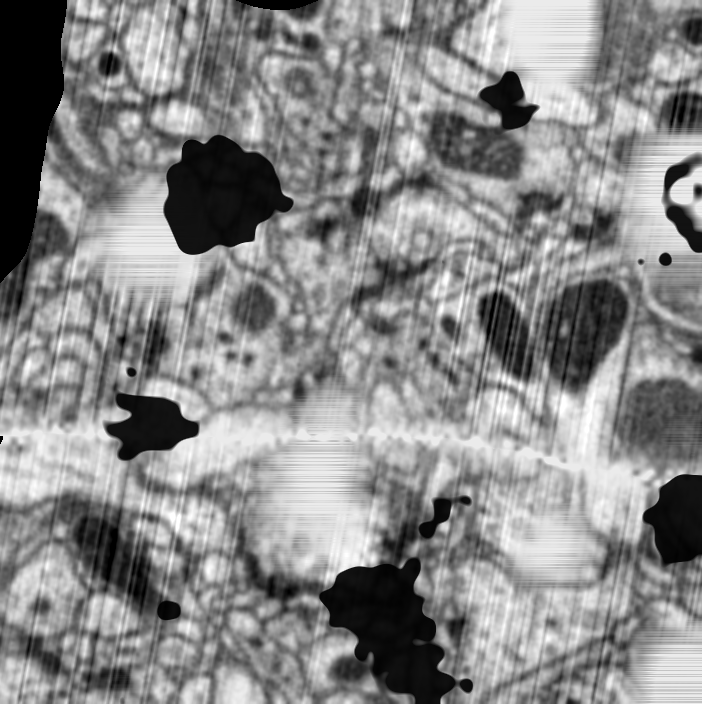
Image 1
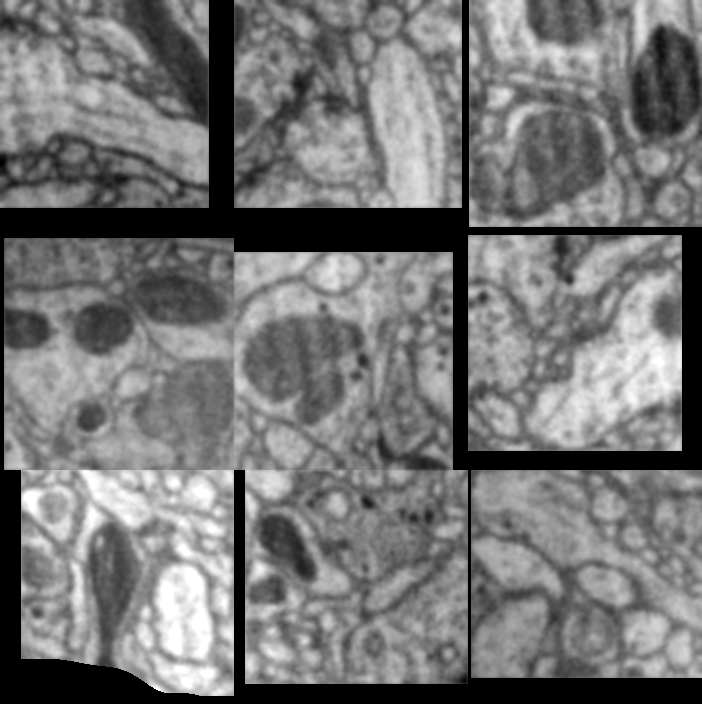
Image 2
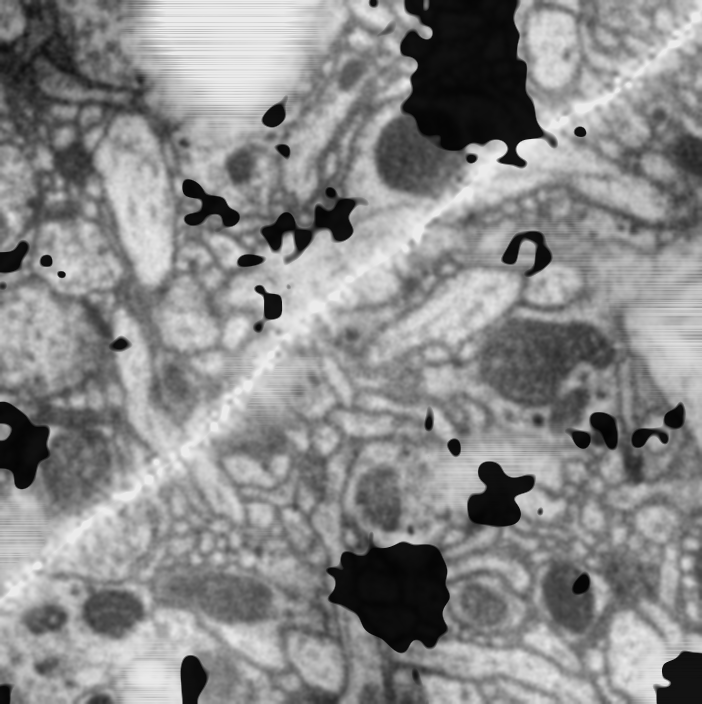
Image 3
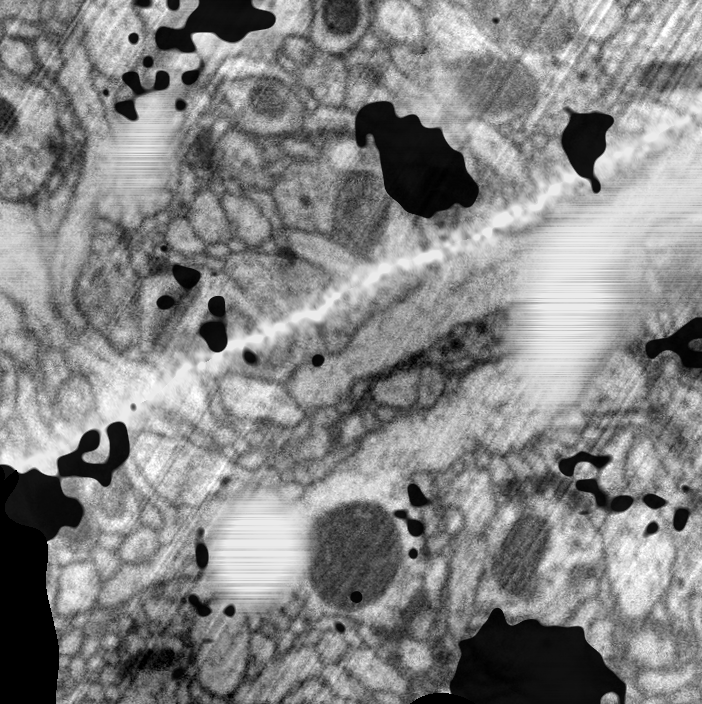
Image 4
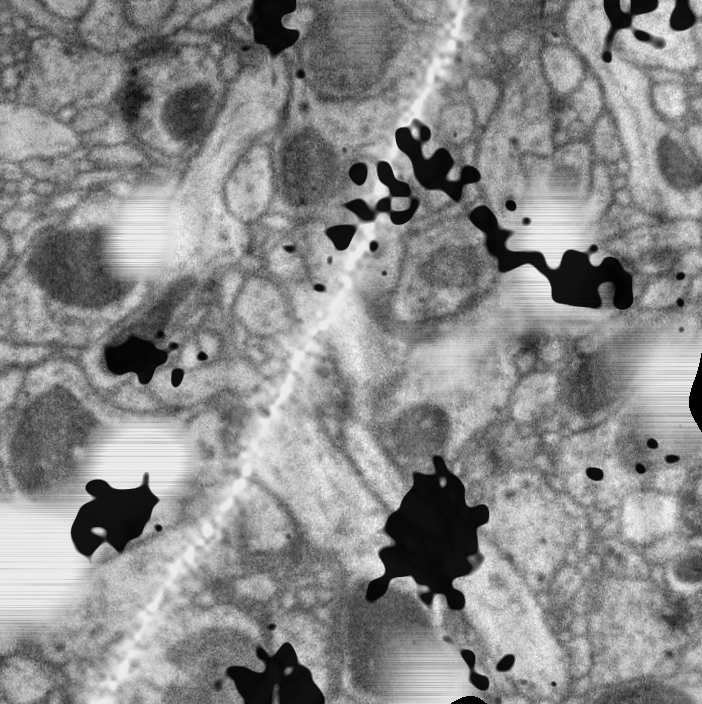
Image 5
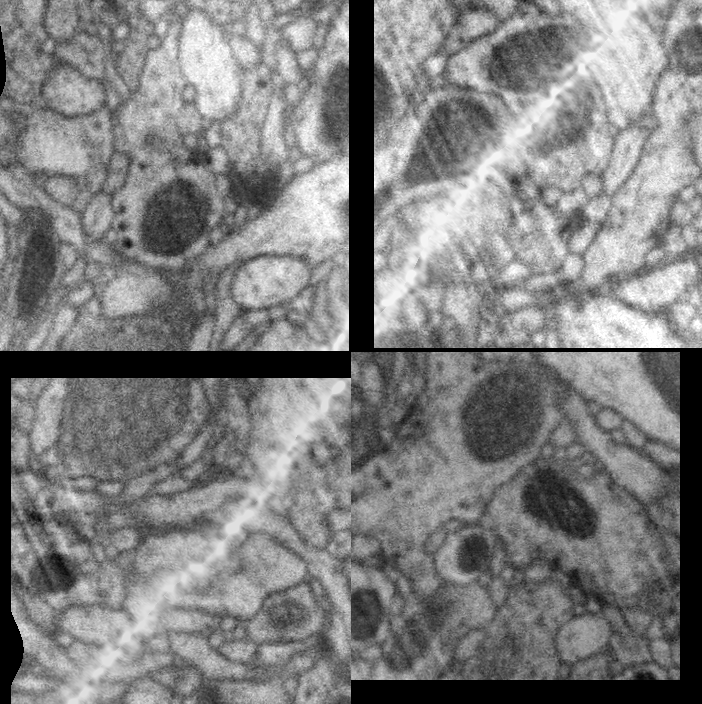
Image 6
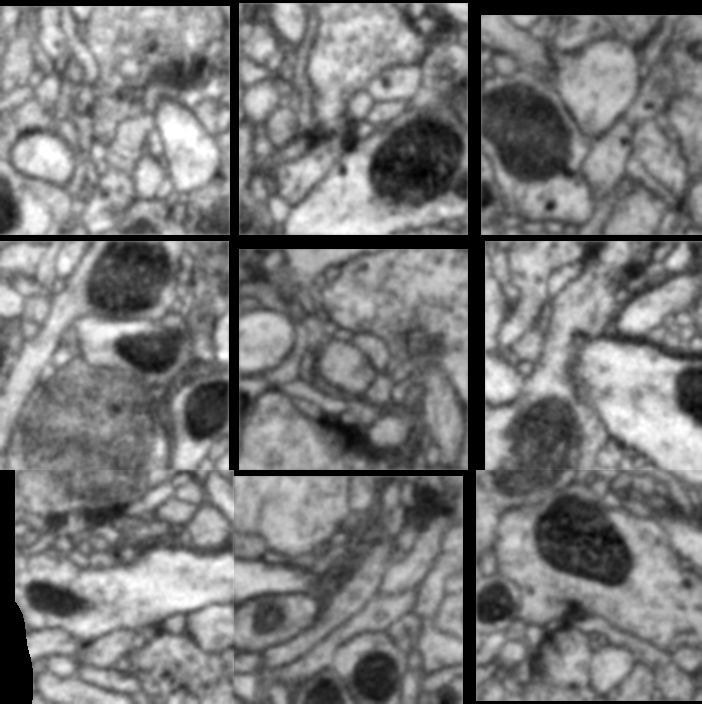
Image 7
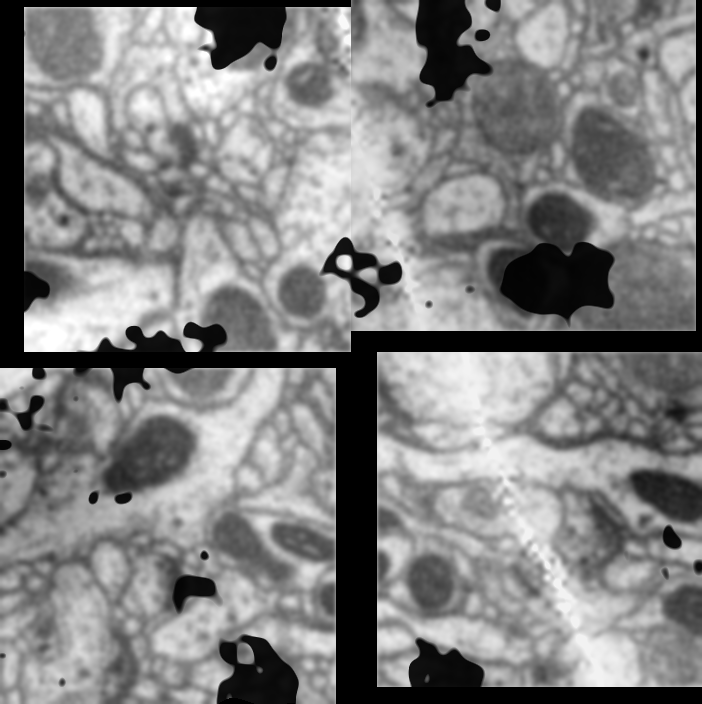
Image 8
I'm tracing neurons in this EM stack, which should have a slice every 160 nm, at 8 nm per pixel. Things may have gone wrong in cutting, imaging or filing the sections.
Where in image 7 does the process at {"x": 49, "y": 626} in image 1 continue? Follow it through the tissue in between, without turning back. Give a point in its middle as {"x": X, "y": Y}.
{"x": 41, "y": 155}

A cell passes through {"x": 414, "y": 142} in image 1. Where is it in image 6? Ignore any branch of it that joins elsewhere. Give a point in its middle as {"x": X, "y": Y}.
{"x": 353, "y": 603}

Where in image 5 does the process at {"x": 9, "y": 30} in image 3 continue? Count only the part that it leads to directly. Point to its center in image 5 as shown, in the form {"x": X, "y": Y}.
{"x": 26, "y": 682}

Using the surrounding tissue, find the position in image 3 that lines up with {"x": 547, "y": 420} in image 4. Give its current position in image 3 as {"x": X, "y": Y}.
{"x": 217, "y": 273}

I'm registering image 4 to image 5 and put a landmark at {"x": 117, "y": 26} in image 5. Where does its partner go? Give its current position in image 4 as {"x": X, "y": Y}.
{"x": 118, "y": 532}

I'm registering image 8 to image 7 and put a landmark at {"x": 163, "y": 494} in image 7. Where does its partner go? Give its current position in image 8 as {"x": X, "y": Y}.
{"x": 611, "y": 382}

